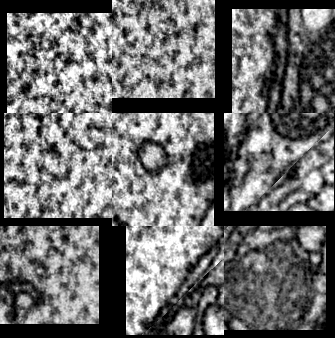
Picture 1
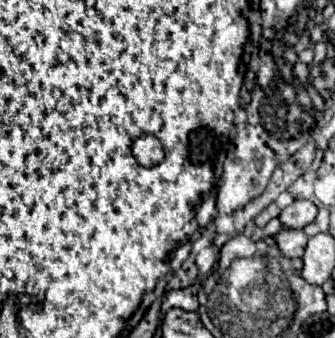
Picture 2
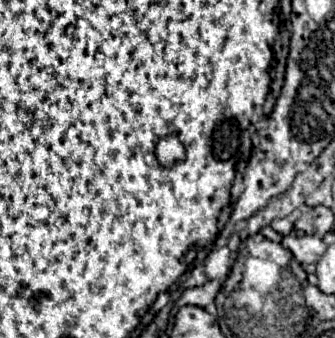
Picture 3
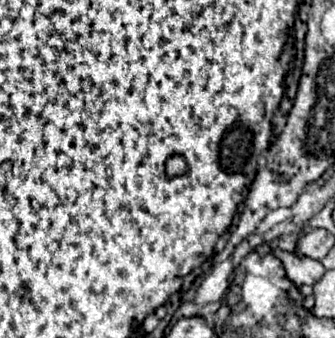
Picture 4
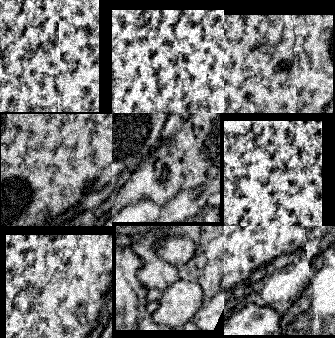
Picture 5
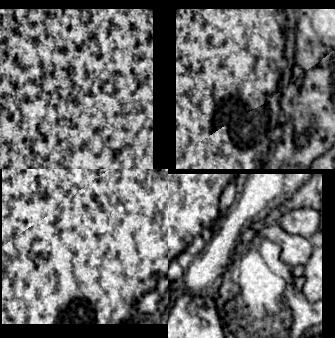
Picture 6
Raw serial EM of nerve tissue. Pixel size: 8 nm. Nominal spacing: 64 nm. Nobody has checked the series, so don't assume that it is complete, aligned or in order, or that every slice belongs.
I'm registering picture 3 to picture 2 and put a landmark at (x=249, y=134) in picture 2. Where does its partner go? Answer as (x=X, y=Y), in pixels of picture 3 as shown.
(x=272, y=139)

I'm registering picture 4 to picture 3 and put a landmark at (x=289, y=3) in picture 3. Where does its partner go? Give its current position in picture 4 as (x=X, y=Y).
(x=302, y=24)

